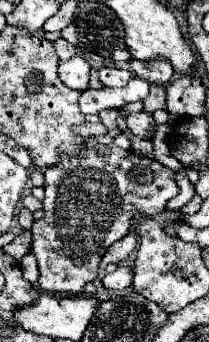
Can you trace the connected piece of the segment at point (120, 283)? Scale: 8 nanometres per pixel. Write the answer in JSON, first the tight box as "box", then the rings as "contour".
{"box":[102,267,134,289],"contour":[[[118,267],[114,273],[110,273],[102,279],[102,287],[106,287],[106,289],[124,289],[124,287],[132,285],[132,277],[134,277],[132,269]]]}

